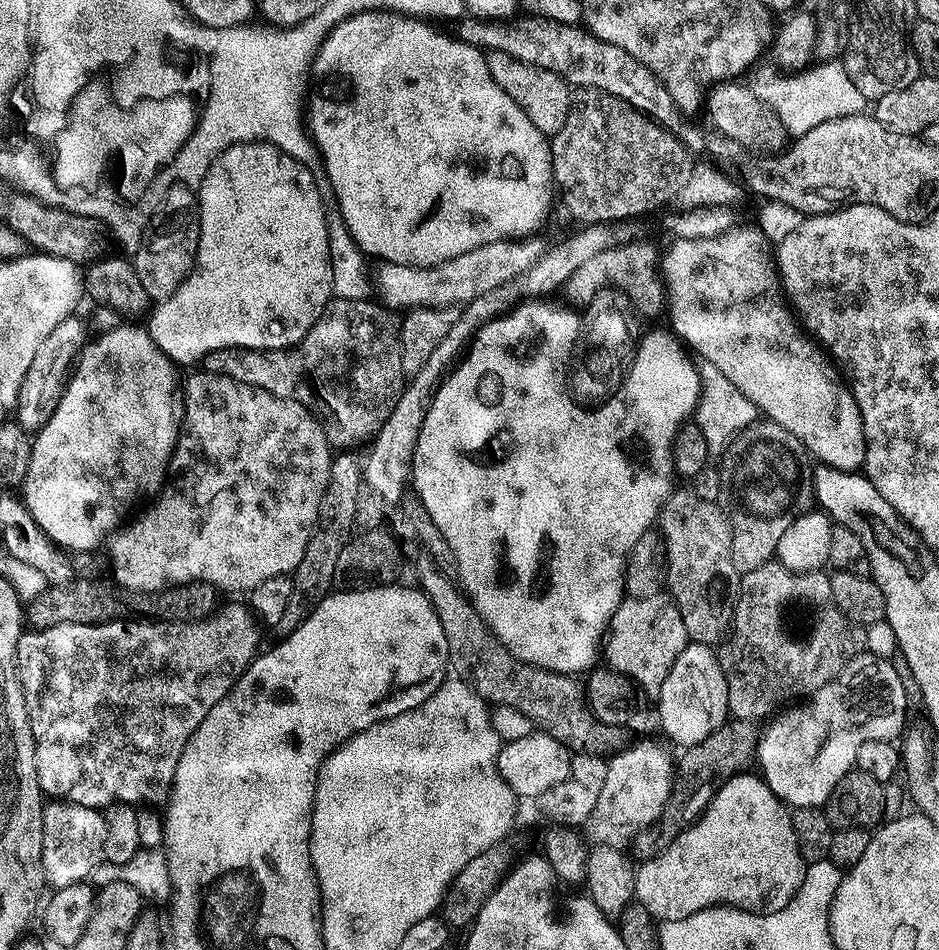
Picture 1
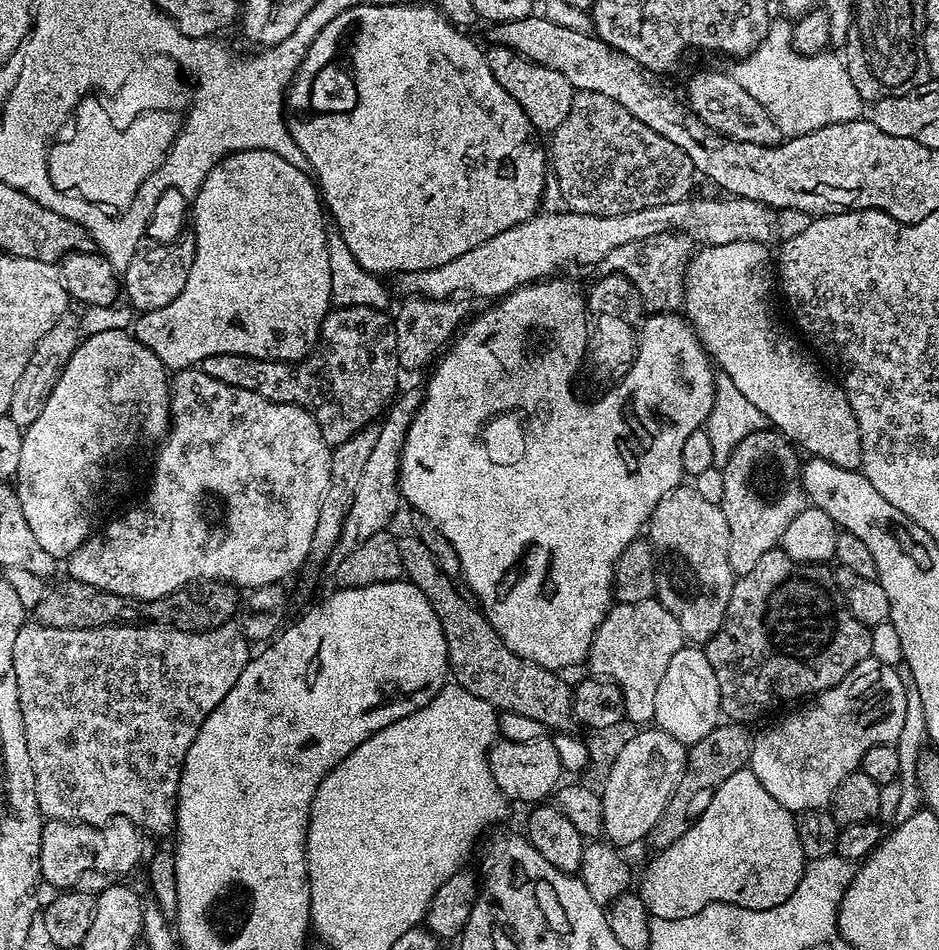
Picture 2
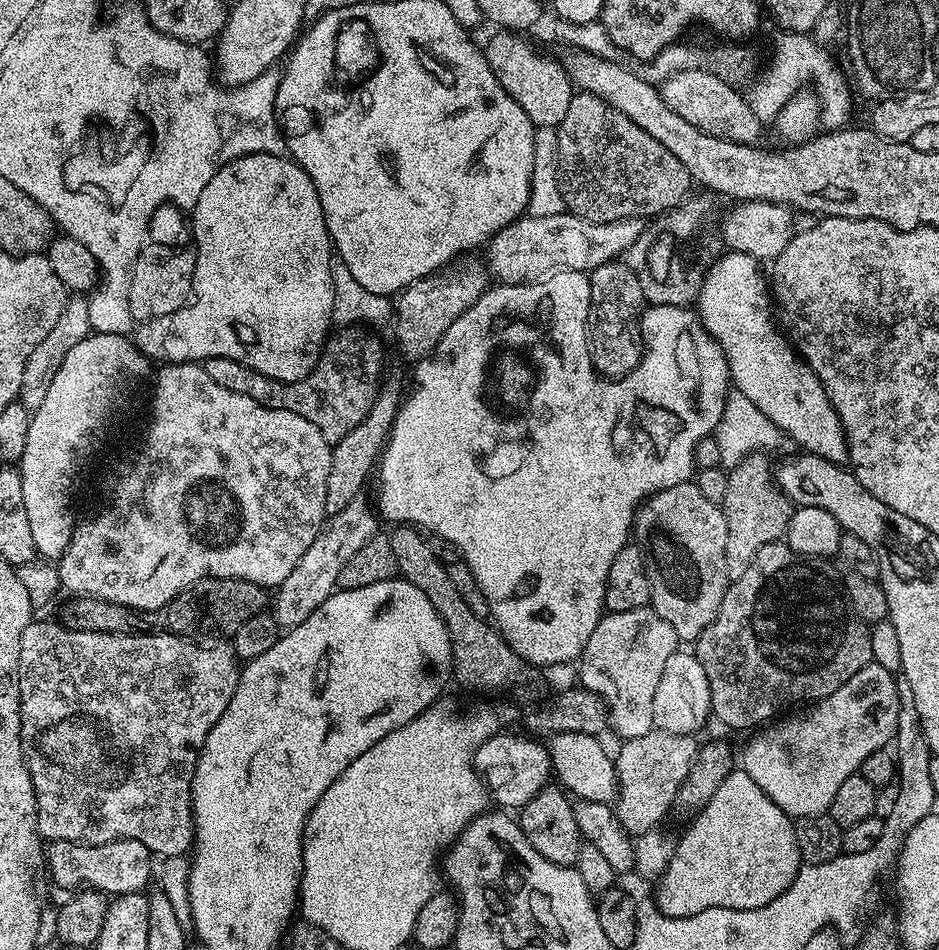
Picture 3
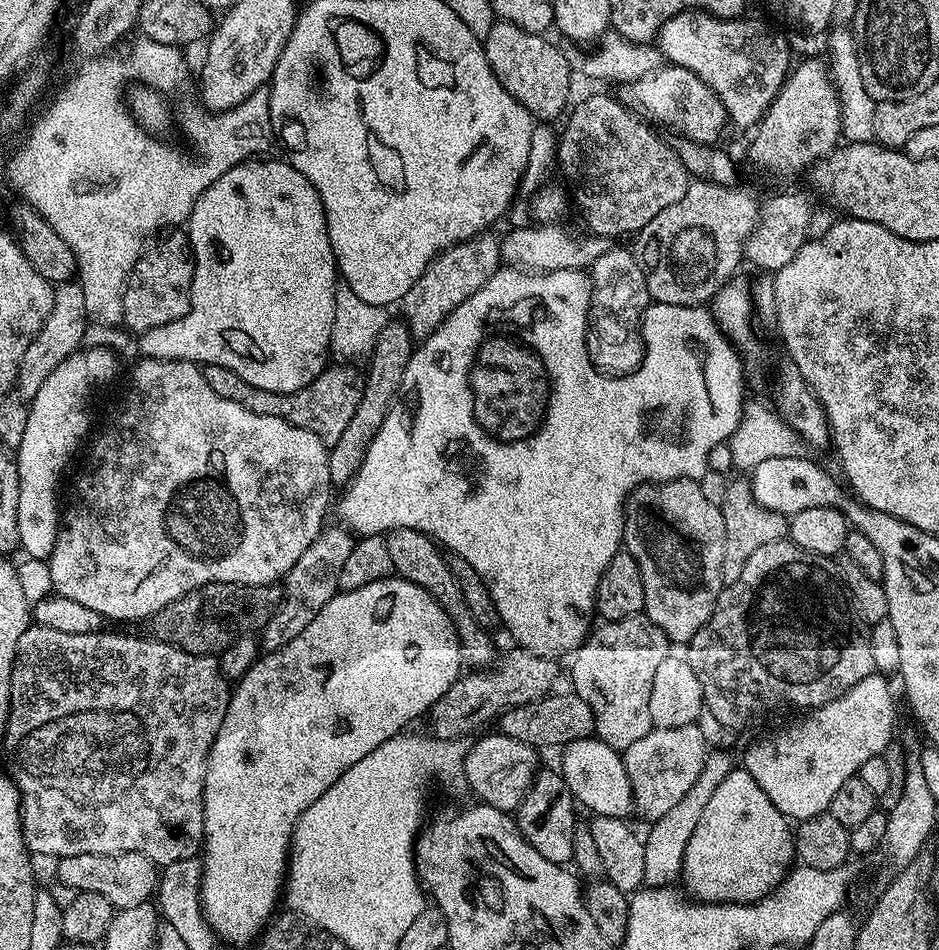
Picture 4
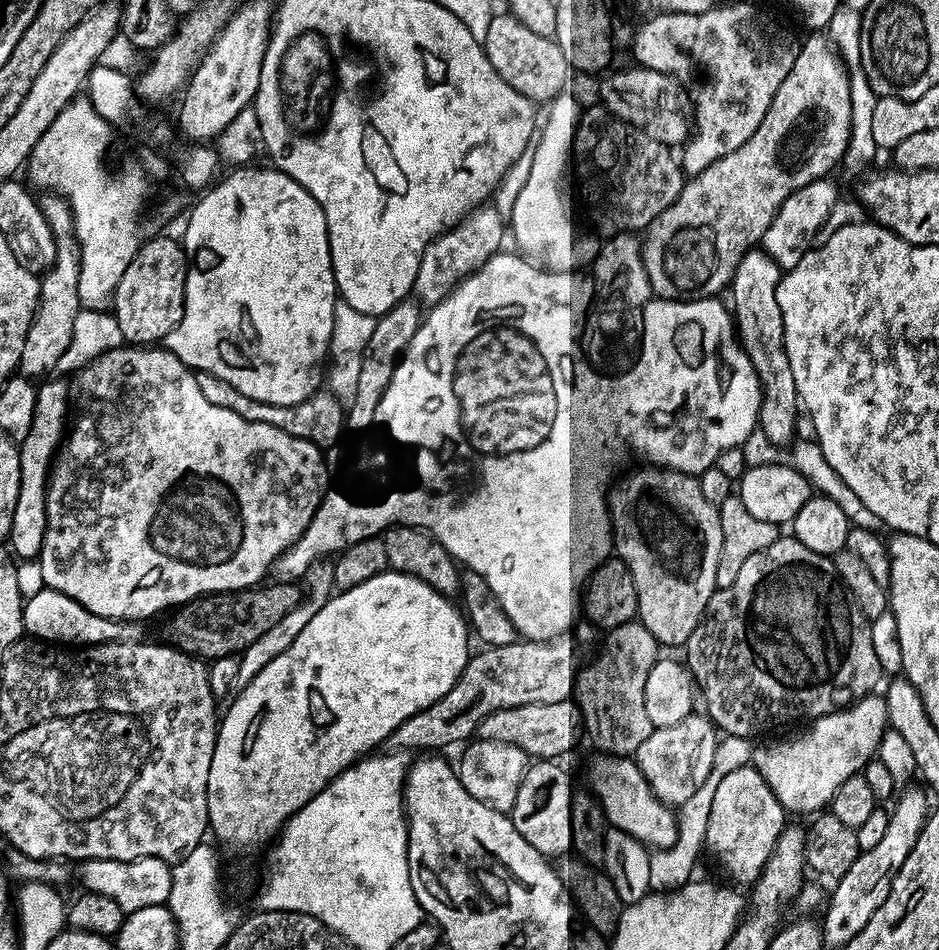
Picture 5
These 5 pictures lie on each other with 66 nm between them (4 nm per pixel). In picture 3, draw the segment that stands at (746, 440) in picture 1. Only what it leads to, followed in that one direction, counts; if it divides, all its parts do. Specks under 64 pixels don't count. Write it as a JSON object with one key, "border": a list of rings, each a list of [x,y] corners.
{"border":[[[763,451],[742,458],[733,468],[727,469],[726,496],[723,502],[726,518],[726,574],[729,581],[742,578],[746,566],[754,562],[754,554],[762,546],[775,544],[787,533],[794,505],[774,483],[774,464]]]}

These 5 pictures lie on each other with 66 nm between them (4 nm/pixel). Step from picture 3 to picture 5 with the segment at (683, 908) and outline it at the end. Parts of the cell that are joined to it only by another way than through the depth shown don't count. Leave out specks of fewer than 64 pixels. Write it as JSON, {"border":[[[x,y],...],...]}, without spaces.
{"border":[[[754,767],[739,768],[726,774],[726,778],[718,782],[718,790],[714,790],[704,844],[708,852],[712,851],[713,858],[728,871],[730,879],[751,886],[771,858],[784,827],[784,807],[780,805],[778,798],[774,798],[770,786],[766,786],[766,778],[762,778],[762,774],[758,774]]]}

